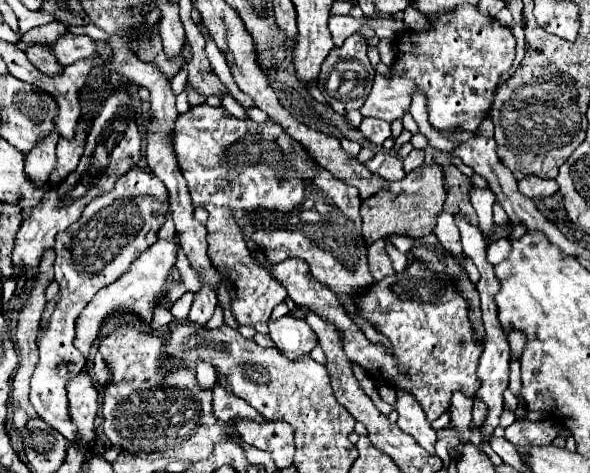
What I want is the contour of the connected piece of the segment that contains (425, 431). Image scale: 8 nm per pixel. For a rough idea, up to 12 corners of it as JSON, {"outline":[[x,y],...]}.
{"outline":[[398,391],[396,425],[434,453],[436,431],[420,403]]}

